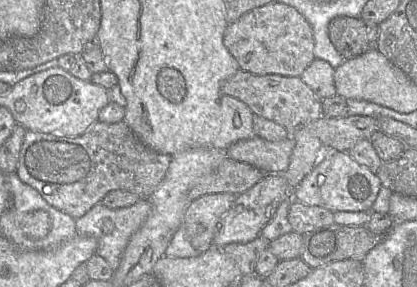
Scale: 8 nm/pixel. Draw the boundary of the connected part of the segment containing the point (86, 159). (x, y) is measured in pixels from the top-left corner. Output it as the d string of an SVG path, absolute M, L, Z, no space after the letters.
M126 122L93 123L82 135L56 136L27 130L16 173L53 207L78 219L113 190L126 190L148 199L161 184L172 156L146 146Z

